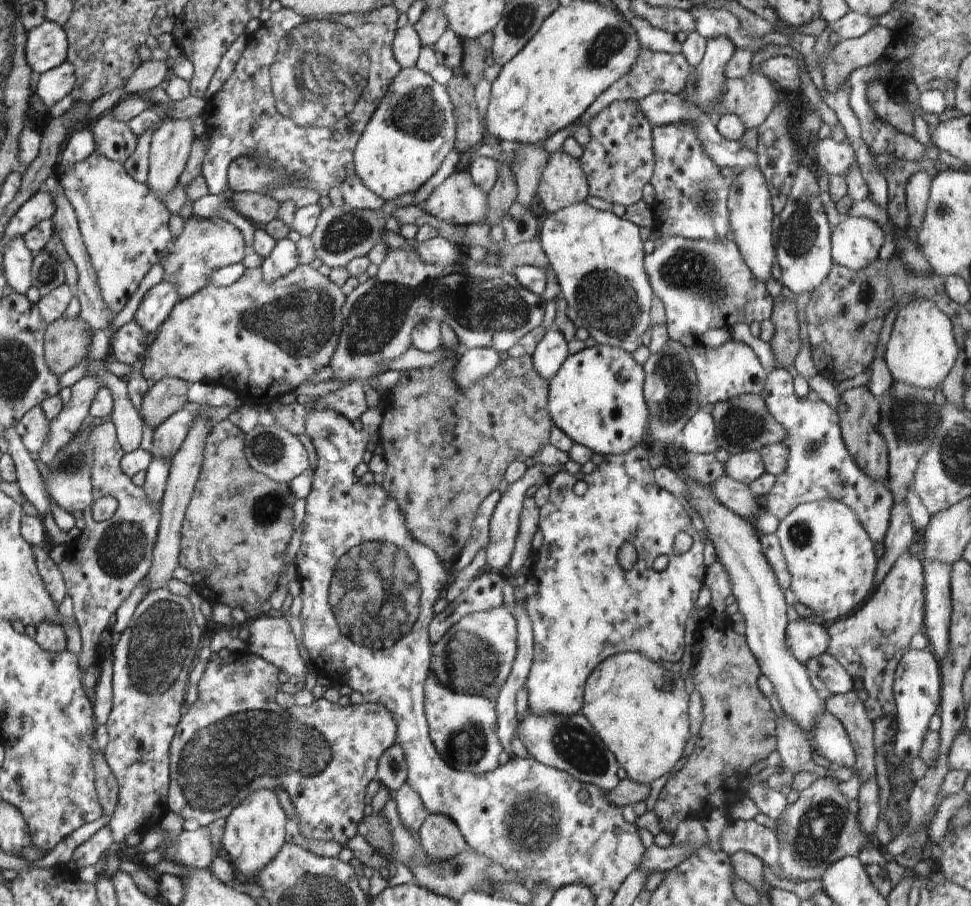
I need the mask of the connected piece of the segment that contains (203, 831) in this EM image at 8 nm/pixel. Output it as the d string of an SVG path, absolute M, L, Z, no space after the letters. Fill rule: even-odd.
M201 826L194 831L183 830L177 842L164 849L163 859L182 866L207 869L215 859L209 829Z

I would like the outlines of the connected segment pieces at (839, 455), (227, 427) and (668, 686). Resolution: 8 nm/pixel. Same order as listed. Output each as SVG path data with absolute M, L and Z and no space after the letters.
M772 368L768 370L760 396L764 399L768 412L776 419L776 422L779 422L786 429L787 437L782 443L787 446L789 452L786 470L775 478L770 492L762 499L766 512L772 513L781 521L799 504L824 499L840 501L856 513L873 543L883 542L891 519L891 508L894 505L888 479L876 480L860 470L844 444L836 410L824 403L812 389L806 396L796 396L793 378L786 369Z
M228 418L212 426L203 454L202 472L196 483L181 524L178 564L192 572L192 588L214 607L226 604L242 608L248 620L262 615L260 607L276 590L285 564L286 547L294 533L292 506L296 501L289 483L277 483L256 472L246 460L243 448L245 433Z
M632 651L606 658L588 677L583 692L584 702L579 712L588 719L631 781L650 785L656 778L669 773L683 755L689 737L689 695L684 689L684 681L679 674Z

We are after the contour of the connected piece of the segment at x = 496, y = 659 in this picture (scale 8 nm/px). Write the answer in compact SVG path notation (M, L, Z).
M505 605L463 616L432 647L432 674L442 685L456 692L478 694L490 698L496 695L510 674L517 653L517 622Z

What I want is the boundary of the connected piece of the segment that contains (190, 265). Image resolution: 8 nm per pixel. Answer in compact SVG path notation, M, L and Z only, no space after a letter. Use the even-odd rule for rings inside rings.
M194 215L185 220L182 233L172 243L172 250L166 255L163 280L178 288L179 301L192 296L204 286L202 275L208 279L220 267L242 262L244 255L244 239L238 229L222 218L198 219Z

